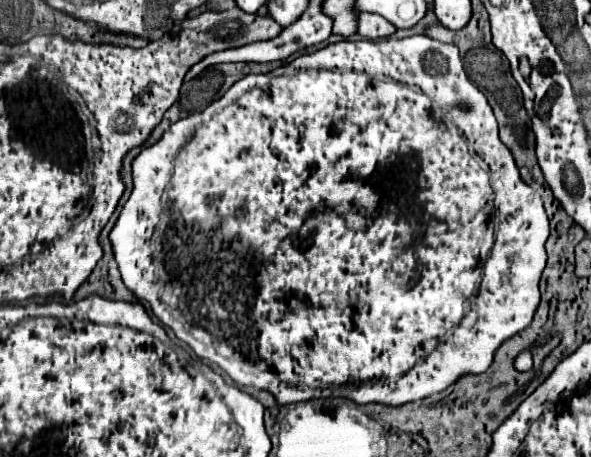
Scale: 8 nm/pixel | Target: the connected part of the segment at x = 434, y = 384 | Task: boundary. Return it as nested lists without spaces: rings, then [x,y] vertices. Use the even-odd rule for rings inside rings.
[[[428,36],[358,42],[342,40],[314,54],[298,56],[270,74],[248,74],[202,114],[190,114],[178,120],[156,144],[142,148],[132,160],[132,182],[132,194],[110,232],[112,252],[124,284],[136,298],[146,300],[158,320],[170,326],[176,338],[186,342],[200,358],[218,364],[238,384],[274,394],[278,404],[330,396],[332,388],[334,396],[352,396],[358,404],[380,402],[386,406],[400,406],[440,394],[462,374],[486,372],[496,348],[506,338],[528,328],[540,304],[538,282],[546,266],[544,242],[550,230],[542,198],[522,182],[510,150],[498,138],[498,124],[486,96],[464,72],[458,48]],[[472,292],[474,300],[472,306],[468,306],[466,296],[472,298]]]

